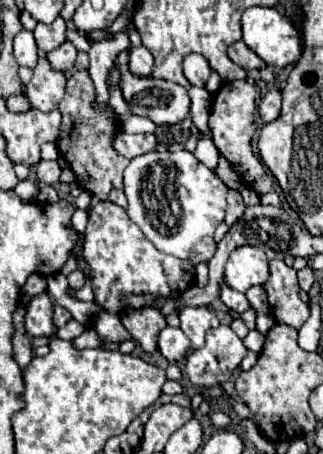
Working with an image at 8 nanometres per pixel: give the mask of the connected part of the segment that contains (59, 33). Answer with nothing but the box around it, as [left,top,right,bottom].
[33,16,67,52]

